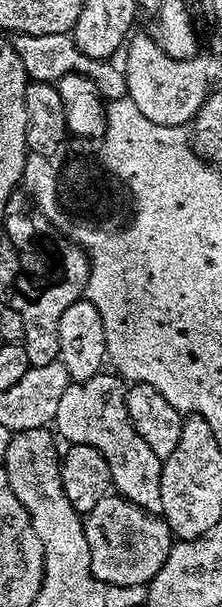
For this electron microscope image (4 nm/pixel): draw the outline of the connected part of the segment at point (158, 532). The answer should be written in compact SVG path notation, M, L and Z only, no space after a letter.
M115 493L102 497L102 501L98 501L98 505L94 505L94 509L90 509L90 513L83 516L83 521L86 541L90 545L90 569L99 583L109 588L143 588L158 573L158 569L162 569L174 542L172 530L160 515L143 511L138 505L126 501L121 495Z

